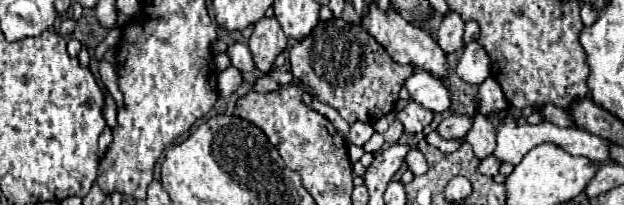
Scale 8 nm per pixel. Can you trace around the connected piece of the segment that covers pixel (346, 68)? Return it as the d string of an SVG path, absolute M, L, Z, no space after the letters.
M344 19L320 21L304 41L290 49L290 65L292 75L308 85L324 105L334 107L348 125L354 121L374 125L382 115L388 115L404 81L414 73L412 65L394 63L362 25L350 25Z

